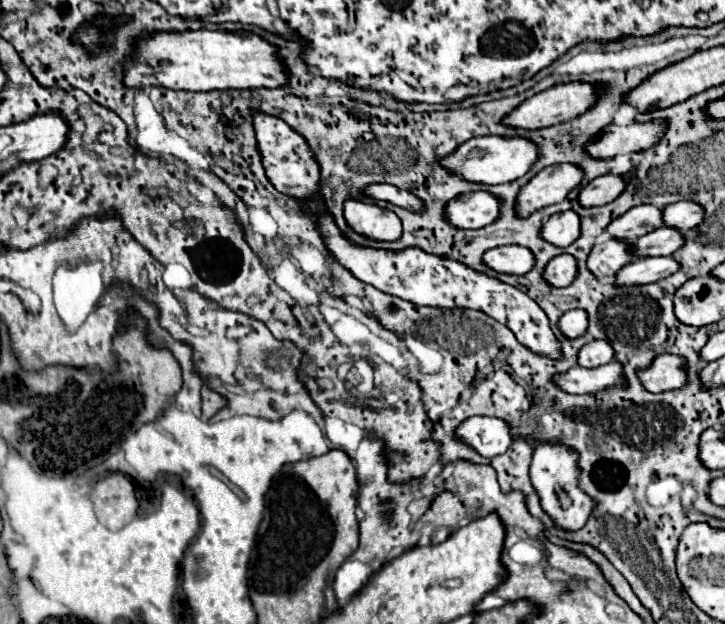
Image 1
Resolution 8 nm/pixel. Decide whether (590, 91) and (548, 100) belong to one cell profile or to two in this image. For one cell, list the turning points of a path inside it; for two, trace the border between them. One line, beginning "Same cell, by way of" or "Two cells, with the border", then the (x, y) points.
Same cell, by way of (569, 89)

